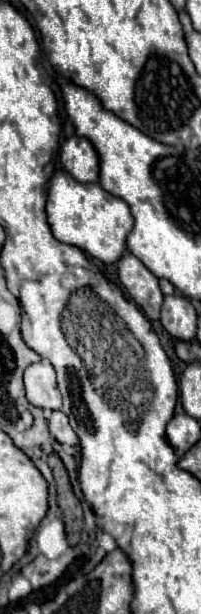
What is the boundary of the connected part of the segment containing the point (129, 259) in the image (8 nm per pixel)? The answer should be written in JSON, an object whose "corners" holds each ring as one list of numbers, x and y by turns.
{"corners":[[129,251,119,261,119,281,127,289,129,297,141,309,149,321,159,321,163,293,159,289,159,279]]}

